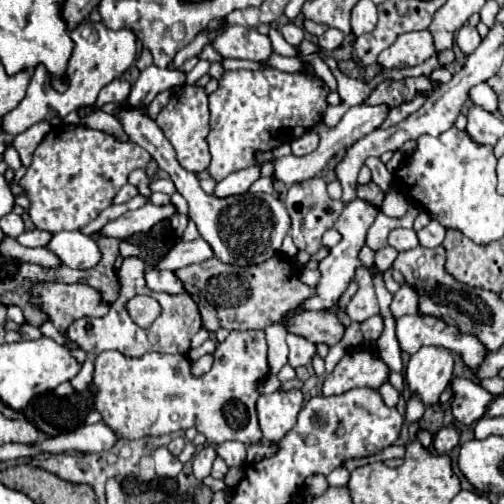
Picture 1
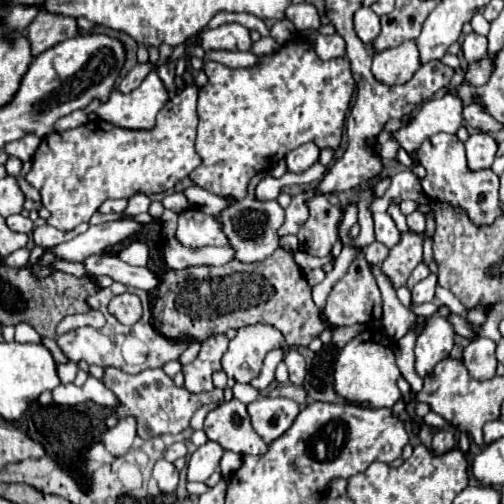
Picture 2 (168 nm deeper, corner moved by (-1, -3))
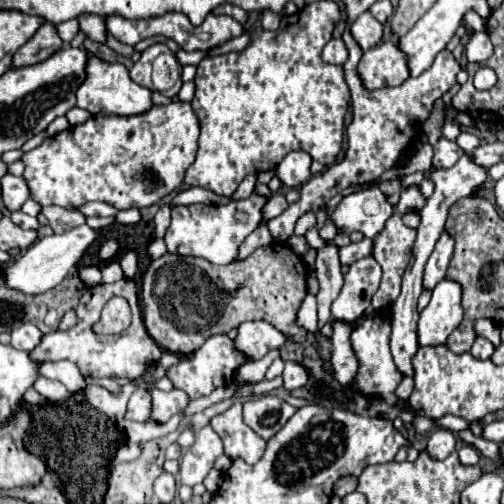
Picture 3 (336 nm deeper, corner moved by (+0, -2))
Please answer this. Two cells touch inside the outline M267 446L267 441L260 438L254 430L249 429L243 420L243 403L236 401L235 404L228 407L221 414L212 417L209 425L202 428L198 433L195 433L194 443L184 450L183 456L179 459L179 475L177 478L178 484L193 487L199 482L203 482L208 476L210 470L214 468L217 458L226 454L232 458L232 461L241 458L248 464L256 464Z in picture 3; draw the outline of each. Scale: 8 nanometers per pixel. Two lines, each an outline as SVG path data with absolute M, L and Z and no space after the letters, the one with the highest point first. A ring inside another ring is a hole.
M236 401L228 410L212 417L209 425L222 439L223 454L232 458L232 461L241 458L251 465L264 455L267 441L245 425L242 401Z
M206 425L195 433L194 443L184 450L183 456L179 459L178 484L193 487L203 482L222 454L222 439L210 425Z

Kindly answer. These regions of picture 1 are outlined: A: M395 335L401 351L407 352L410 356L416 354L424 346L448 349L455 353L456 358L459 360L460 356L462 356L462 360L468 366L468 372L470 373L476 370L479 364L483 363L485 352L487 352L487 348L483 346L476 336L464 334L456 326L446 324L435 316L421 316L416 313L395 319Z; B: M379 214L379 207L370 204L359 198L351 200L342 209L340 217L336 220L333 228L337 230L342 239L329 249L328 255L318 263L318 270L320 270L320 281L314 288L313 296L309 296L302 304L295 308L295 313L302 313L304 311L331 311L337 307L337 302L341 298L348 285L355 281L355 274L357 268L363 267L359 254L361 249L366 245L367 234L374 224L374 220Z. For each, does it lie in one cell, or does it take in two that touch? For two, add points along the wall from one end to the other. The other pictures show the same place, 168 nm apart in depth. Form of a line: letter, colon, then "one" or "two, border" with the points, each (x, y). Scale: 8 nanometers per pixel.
A: one
B: one

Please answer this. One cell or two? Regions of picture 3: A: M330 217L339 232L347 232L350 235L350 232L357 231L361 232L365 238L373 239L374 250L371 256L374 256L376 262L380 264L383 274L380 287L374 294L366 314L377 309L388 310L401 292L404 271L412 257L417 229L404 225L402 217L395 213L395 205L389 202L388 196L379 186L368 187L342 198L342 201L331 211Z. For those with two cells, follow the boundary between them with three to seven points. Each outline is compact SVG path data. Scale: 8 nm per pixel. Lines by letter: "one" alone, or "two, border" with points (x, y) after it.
A: two, border (395, 214), (385, 226), (373, 239)

